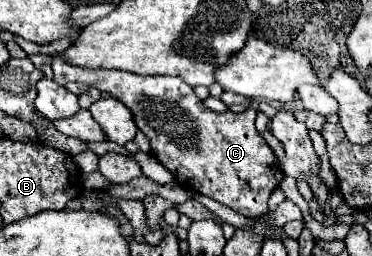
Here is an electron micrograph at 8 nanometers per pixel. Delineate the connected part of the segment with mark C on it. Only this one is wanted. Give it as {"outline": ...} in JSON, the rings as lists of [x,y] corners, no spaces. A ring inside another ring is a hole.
{"outline":[[[54,56],[52,70],[54,82],[60,86],[66,86],[68,82],[84,82],[128,106],[136,126],[152,144],[152,156],[174,174],[182,188],[214,198],[248,218],[258,218],[268,212],[268,198],[282,182],[284,174],[272,148],[254,126],[256,110],[246,108],[240,114],[218,114],[206,108],[194,94],[194,88],[186,86],[186,82],[176,76],[138,76],[122,70],[88,70],[70,66],[60,56]]]}

